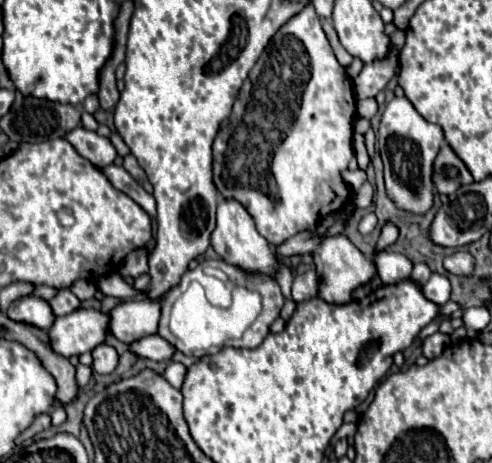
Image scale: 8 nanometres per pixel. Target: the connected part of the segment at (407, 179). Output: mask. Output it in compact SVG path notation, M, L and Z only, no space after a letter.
M394 98L386 104L378 128L378 152L384 162L386 194L396 204L396 208L418 216L424 216L432 208L436 194L436 186L432 182L432 168L442 142L444 130L424 120L408 98Z

